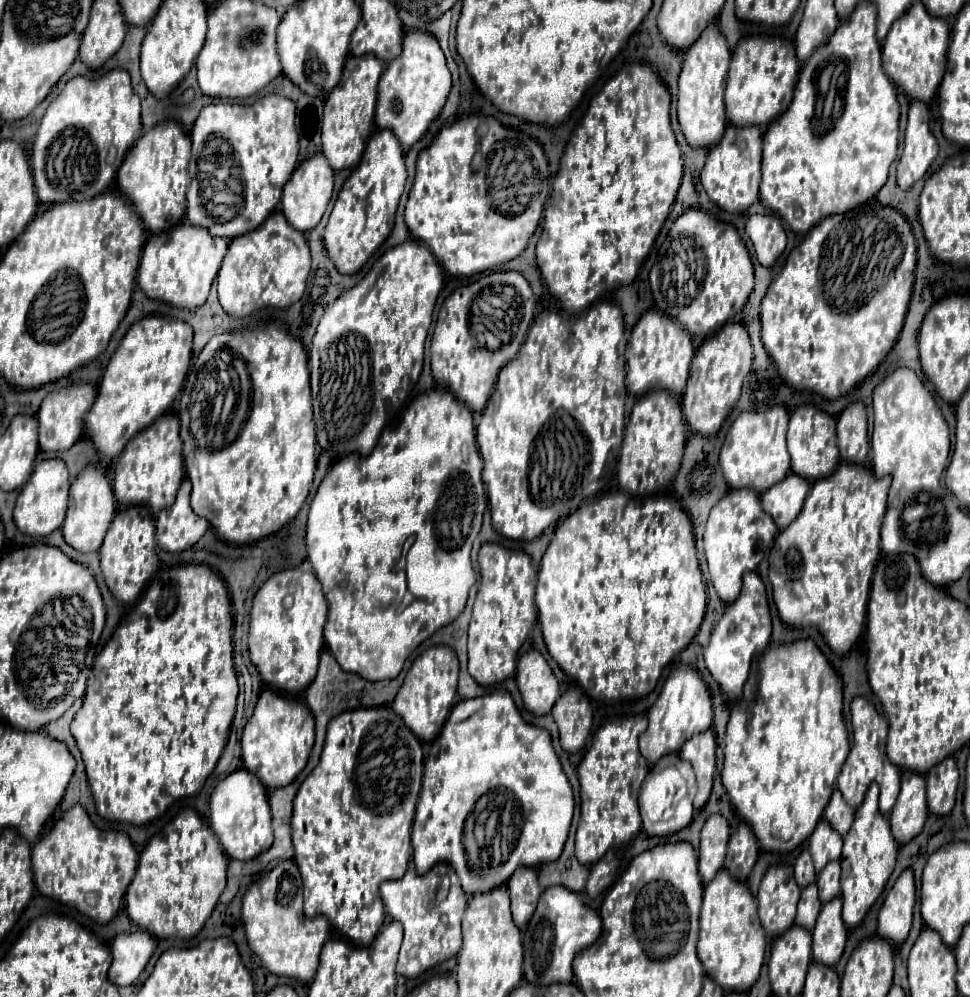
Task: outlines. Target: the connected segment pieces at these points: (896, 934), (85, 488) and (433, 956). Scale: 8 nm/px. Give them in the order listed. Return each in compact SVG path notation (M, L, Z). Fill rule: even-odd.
M906 869L896 885L890 889L880 913L878 913L878 931L880 939L890 943L904 943L912 925L912 909L916 903L914 875Z
M88 465L82 469L82 473L76 477L76 481L70 487L70 503L62 527L64 541L80 553L98 551L112 519L114 519L114 493L110 479L106 471L102 471L100 467Z
M440 863L432 867L426 875L416 875L416 871L410 867L402 879L382 883L380 895L382 895L388 917L394 921L400 921L404 927L404 943L400 949L396 975L414 979L422 975L424 971L428 971L430 967L458 955L460 945L462 945L460 921L462 921L462 913L464 913L468 899L460 883L456 881L456 875L450 865ZM442 875L450 877L450 891L442 903L434 903L440 883L442 883Z

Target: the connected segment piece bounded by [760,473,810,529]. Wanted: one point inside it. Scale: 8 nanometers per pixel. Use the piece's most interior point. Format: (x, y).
(783, 502)

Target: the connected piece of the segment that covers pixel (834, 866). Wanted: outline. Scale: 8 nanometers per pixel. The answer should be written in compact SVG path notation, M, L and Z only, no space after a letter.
M832 861L824 867L824 871L818 875L818 891L820 891L820 901L828 903L836 895L840 895L840 865L838 861Z

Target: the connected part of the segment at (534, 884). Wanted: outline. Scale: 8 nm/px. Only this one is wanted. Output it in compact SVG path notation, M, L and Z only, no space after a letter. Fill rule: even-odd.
M520 867L508 881L510 891L510 911L518 929L524 929L536 911L542 887L538 885L538 875L534 869Z

